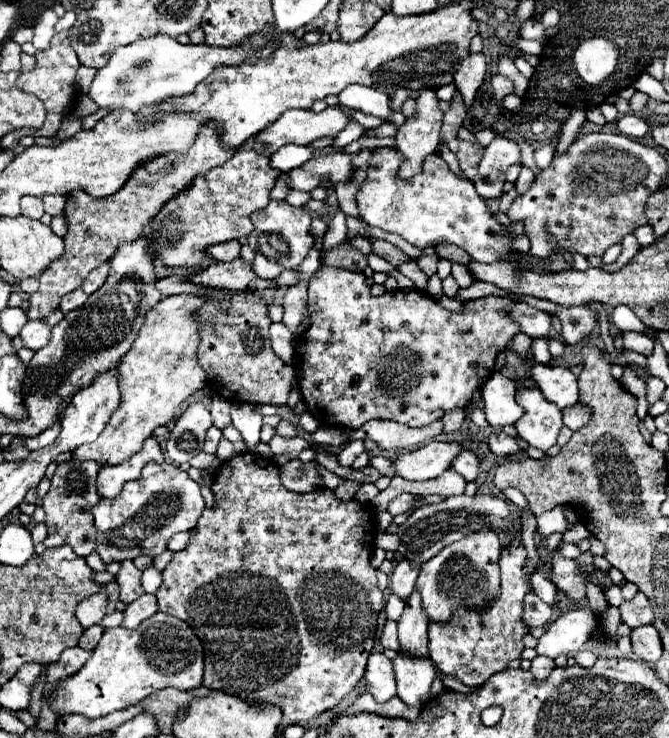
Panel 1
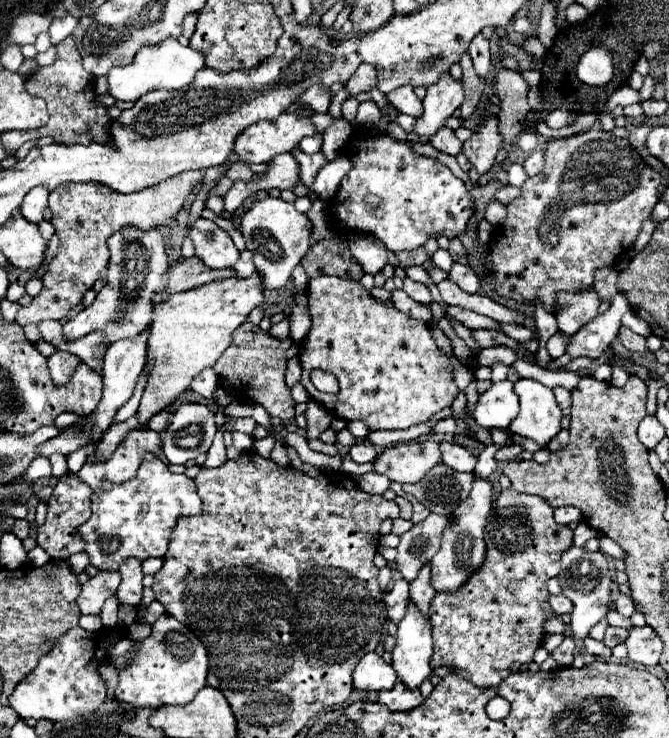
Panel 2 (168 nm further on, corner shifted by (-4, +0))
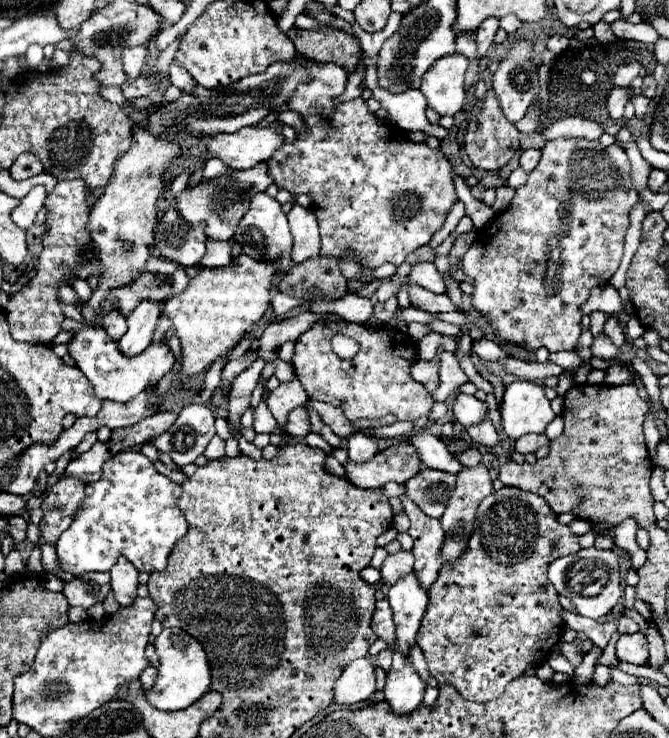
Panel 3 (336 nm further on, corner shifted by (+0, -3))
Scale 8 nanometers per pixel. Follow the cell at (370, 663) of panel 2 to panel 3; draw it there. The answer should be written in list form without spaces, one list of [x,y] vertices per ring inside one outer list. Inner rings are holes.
[[[358,658],[346,664],[334,688],[336,704],[356,704],[368,700],[376,692],[374,664],[368,658]]]

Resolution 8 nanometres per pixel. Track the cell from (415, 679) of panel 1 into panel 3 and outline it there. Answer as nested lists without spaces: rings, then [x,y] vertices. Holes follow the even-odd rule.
[[[414,574],[398,580],[388,590],[388,602],[394,612],[396,644],[394,652],[400,652],[404,660],[410,660],[410,650],[416,646],[416,634],[420,630],[422,616],[426,612],[428,594],[420,588]]]

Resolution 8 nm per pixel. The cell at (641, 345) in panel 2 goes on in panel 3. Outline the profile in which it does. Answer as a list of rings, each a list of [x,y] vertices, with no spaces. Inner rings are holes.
[[[610,316],[610,318],[606,320],[604,334],[610,336],[610,338],[614,340],[616,346],[622,346],[622,344],[624,344],[624,332],[620,330],[620,326],[618,326],[618,318],[616,318],[616,316]]]

